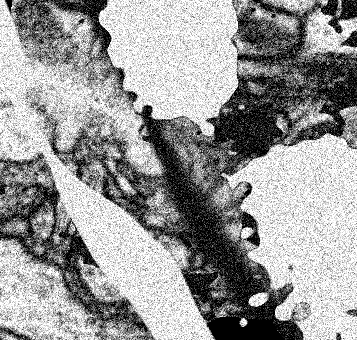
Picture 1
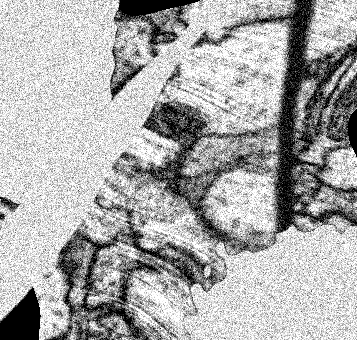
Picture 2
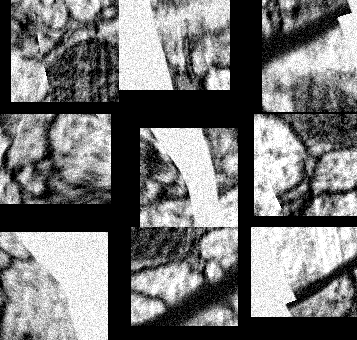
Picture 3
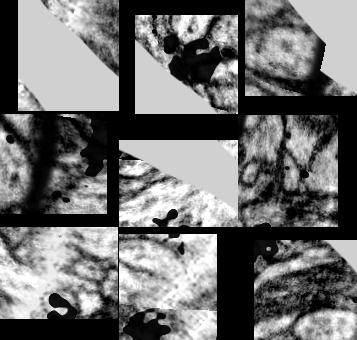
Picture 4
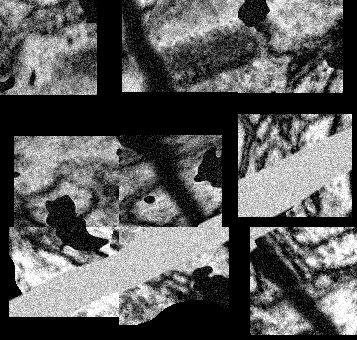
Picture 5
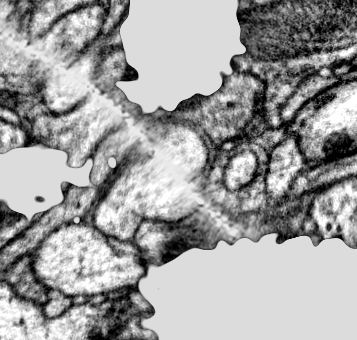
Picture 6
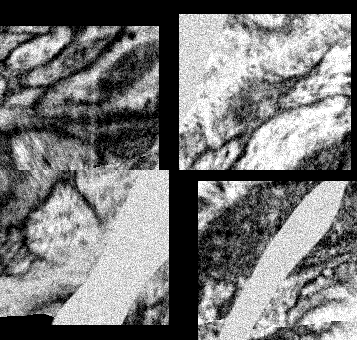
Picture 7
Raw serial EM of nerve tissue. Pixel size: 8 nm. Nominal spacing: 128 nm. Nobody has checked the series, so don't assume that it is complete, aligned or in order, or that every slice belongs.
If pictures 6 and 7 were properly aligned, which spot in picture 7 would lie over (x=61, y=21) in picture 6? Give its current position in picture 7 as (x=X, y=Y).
(x=20, y=47)

